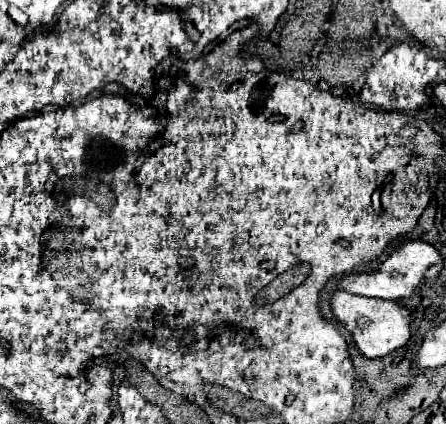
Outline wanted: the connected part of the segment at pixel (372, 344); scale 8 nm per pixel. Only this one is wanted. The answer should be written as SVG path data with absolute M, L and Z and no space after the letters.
M335 292L331 298L331 308L335 318L347 326L357 348L367 358L383 358L391 354L393 350L403 348L407 340L411 338L411 322L413 322L411 310L407 310L405 306L393 300L365 298L365 296L355 296L349 292Z

